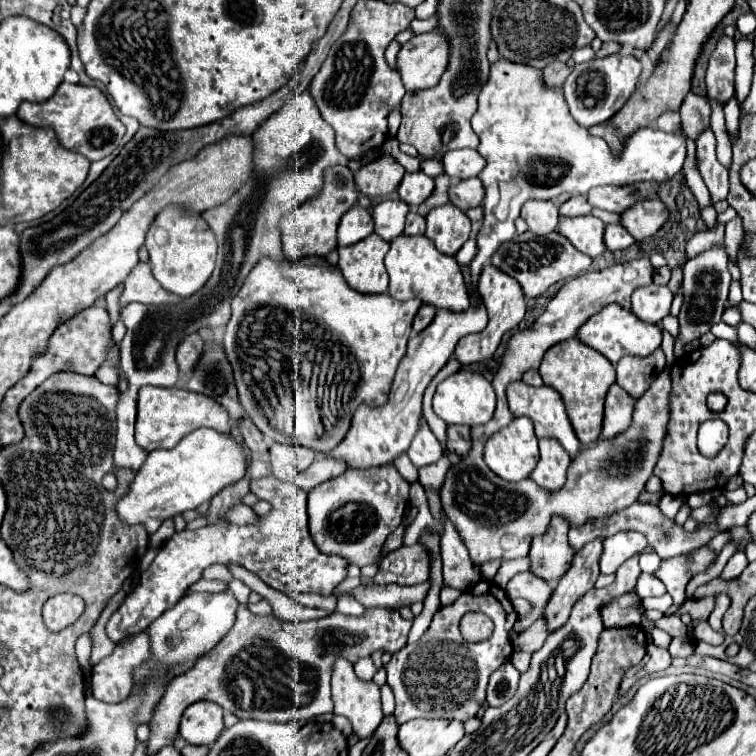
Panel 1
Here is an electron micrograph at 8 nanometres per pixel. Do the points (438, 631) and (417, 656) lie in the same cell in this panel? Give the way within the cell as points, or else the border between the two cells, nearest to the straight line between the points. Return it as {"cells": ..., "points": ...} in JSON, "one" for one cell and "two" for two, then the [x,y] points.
{"cells":"one","points":[[431,645]]}

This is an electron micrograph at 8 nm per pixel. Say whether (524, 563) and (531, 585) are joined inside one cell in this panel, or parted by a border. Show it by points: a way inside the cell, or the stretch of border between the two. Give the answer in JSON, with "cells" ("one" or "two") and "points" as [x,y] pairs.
{"cells":"two","points":[[505,590],[508,581],[510,581],[510,579],[512,579],[512,577],[514,577],[516,573],[530,571]]}

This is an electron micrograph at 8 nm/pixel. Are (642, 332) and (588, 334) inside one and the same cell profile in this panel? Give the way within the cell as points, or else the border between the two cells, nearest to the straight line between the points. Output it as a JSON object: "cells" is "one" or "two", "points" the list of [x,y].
{"cells":"one","points":[[614,329]]}

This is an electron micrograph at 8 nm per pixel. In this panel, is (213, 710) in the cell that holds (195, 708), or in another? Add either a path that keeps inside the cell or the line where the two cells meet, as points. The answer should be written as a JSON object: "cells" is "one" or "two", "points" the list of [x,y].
{"cells":"one","points":[[210,707]]}

